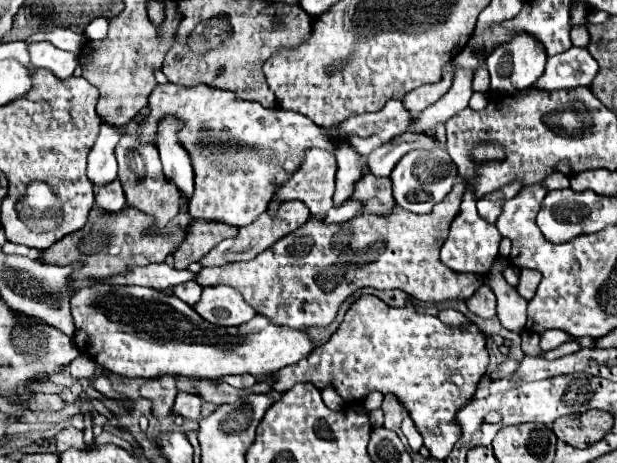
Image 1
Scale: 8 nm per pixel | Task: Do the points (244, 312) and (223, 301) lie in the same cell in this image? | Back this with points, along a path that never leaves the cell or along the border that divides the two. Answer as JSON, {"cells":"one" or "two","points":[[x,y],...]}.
{"cells":"one","points":[[234,309]]}

